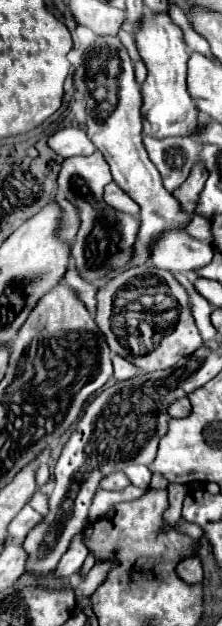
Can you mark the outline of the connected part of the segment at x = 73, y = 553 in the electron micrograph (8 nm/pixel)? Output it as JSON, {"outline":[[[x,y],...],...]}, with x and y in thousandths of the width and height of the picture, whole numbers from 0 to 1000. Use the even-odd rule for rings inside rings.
{"outline":[[[356,848],[356,851],[329,858],[311,877],[284,883],[284,890],[275,890],[266,903],[257,903],[257,919],[266,919],[266,922],[320,922],[338,912],[365,909],[392,883],[401,883],[401,880],[392,880],[392,874],[374,871],[374,848]]]}

